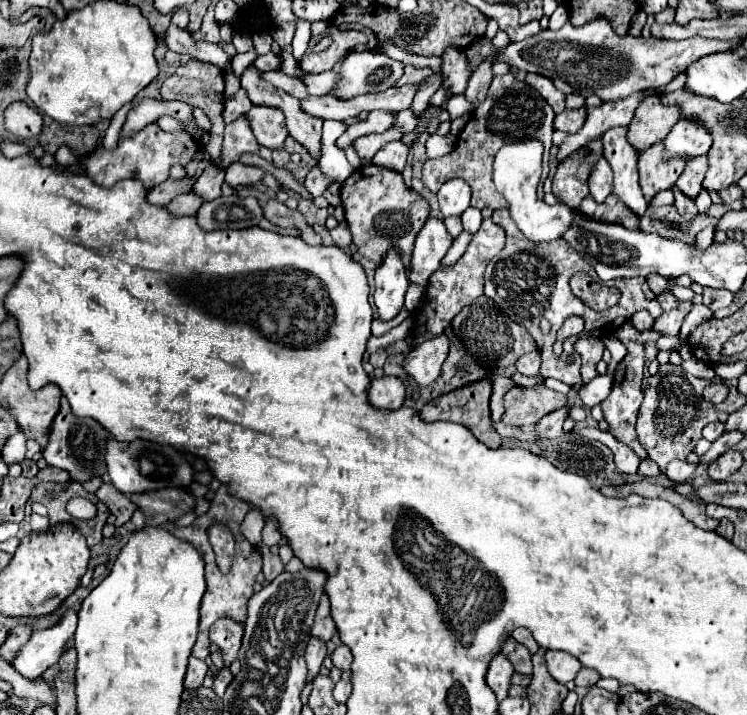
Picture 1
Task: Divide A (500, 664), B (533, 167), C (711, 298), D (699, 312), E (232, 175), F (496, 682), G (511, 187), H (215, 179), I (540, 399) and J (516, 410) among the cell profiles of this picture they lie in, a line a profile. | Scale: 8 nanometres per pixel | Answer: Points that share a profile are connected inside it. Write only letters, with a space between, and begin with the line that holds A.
A F
B G
C
D
E
H
I J

